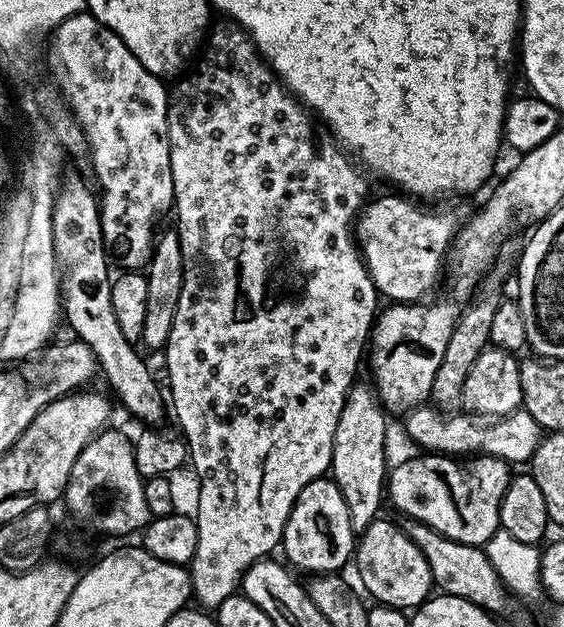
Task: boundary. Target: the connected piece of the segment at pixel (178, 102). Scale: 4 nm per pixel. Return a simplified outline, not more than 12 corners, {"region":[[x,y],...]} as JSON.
{"region":[[219,18],[167,97],[191,591],[282,545],[377,319],[368,177]]}

